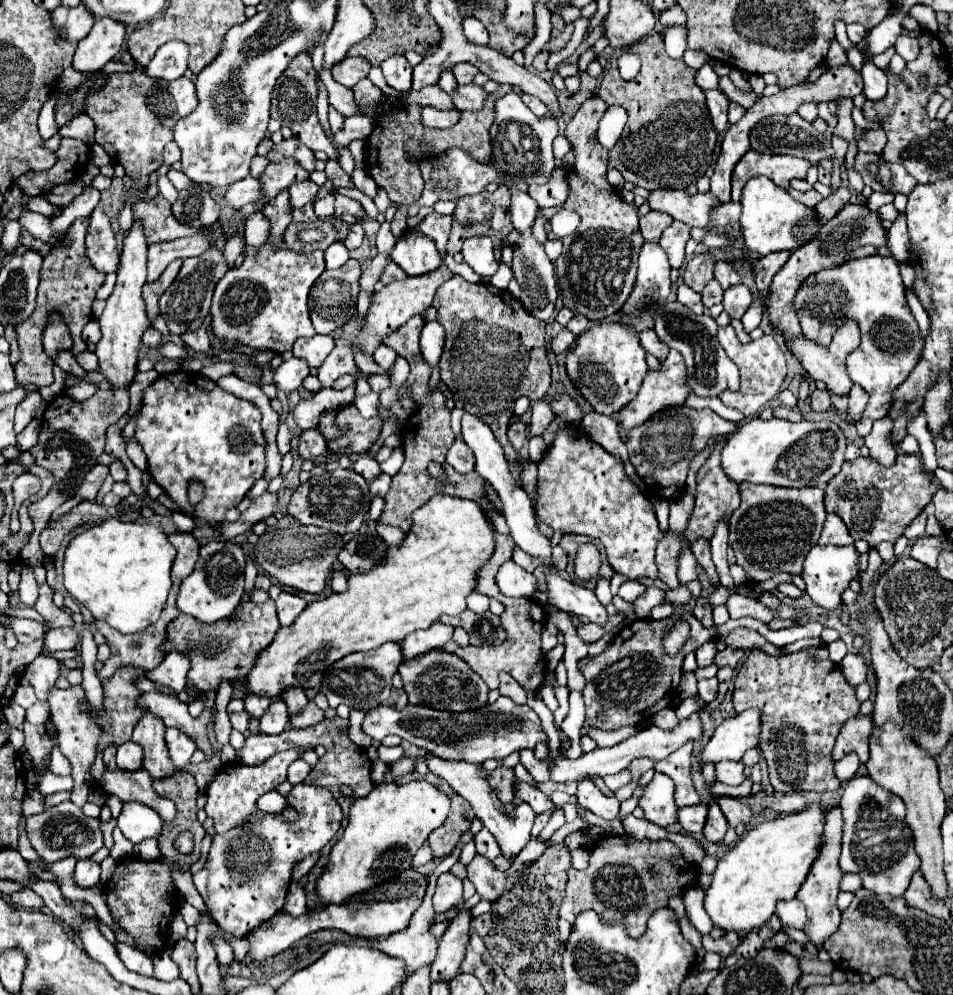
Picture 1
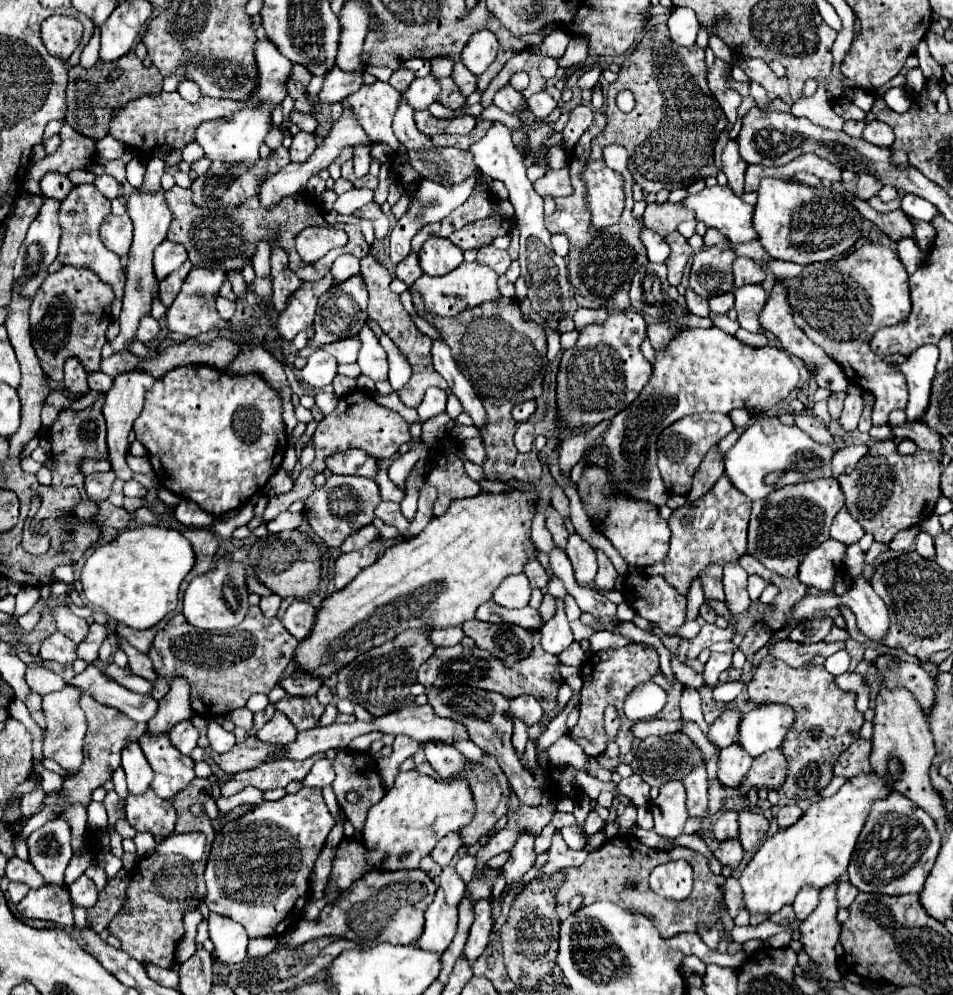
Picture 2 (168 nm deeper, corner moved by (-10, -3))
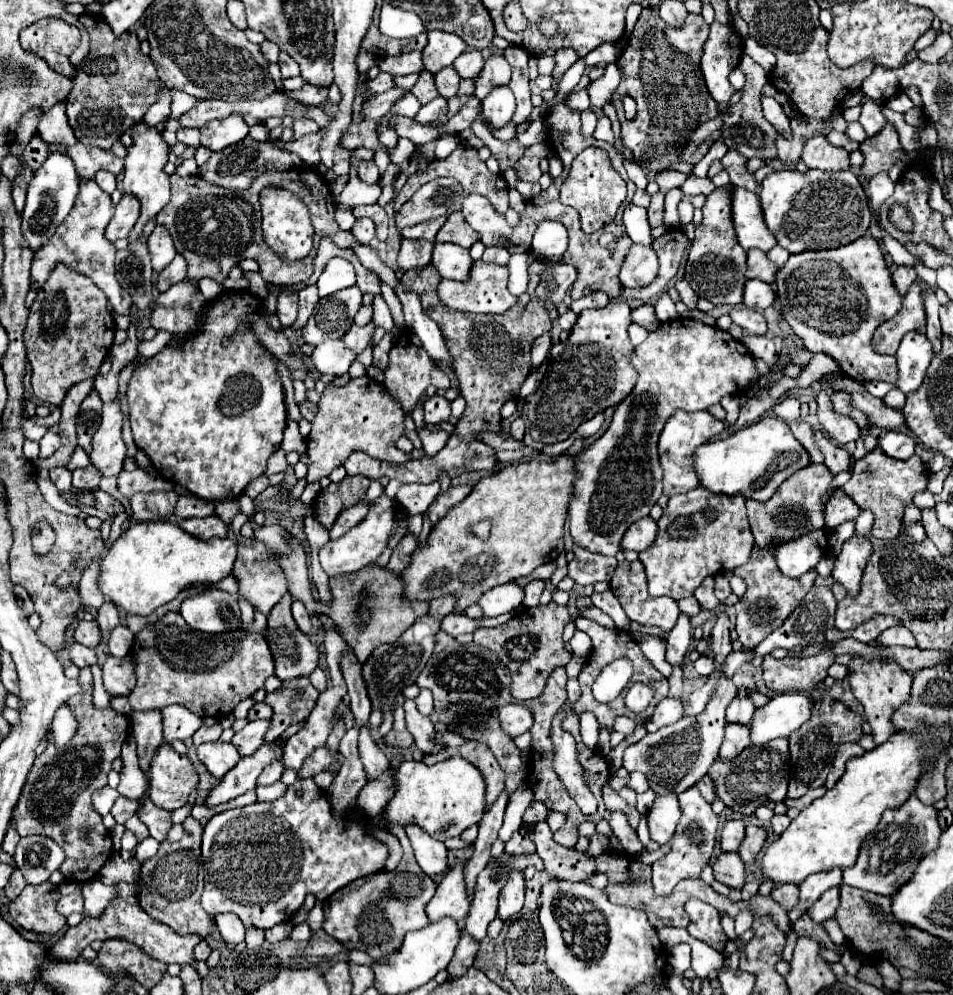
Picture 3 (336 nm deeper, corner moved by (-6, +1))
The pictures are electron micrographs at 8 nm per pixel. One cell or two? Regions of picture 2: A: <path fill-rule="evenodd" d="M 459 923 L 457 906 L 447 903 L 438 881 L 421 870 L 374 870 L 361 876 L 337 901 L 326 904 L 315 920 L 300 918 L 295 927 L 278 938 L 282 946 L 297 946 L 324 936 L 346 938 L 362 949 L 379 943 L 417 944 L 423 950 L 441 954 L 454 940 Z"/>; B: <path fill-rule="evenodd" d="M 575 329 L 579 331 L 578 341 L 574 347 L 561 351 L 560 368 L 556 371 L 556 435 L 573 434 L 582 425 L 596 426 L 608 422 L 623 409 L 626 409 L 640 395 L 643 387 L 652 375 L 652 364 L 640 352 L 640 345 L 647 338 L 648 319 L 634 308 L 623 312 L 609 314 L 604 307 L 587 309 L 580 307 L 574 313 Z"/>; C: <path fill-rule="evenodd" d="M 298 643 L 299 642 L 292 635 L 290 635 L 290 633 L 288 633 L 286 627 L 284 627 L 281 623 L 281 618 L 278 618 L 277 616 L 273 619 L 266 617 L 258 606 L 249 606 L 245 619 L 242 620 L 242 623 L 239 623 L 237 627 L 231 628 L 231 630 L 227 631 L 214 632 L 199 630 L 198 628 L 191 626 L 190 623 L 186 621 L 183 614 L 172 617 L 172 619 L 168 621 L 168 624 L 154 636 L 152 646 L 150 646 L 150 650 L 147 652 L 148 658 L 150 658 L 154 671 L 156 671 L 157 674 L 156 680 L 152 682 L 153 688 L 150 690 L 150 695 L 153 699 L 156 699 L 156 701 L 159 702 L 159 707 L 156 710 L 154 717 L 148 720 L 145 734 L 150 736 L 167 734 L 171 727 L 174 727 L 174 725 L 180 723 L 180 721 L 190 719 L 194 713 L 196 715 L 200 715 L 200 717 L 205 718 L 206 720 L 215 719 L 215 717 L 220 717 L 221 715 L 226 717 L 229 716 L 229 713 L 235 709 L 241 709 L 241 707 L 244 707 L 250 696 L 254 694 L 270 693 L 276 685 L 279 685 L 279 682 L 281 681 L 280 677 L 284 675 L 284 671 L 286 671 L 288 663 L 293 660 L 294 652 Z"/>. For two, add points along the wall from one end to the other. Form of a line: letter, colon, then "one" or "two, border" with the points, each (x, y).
A: two, border (438, 887), (433, 898), (425, 908), (424, 925), (421, 935), (416, 940), (417, 943)
B: two, border (609, 314), (600, 324), (586, 325), (580, 330)
C: two, border (158, 701), (167, 692), (169, 684), (181, 676), (189, 687), (189, 704), (194, 712)

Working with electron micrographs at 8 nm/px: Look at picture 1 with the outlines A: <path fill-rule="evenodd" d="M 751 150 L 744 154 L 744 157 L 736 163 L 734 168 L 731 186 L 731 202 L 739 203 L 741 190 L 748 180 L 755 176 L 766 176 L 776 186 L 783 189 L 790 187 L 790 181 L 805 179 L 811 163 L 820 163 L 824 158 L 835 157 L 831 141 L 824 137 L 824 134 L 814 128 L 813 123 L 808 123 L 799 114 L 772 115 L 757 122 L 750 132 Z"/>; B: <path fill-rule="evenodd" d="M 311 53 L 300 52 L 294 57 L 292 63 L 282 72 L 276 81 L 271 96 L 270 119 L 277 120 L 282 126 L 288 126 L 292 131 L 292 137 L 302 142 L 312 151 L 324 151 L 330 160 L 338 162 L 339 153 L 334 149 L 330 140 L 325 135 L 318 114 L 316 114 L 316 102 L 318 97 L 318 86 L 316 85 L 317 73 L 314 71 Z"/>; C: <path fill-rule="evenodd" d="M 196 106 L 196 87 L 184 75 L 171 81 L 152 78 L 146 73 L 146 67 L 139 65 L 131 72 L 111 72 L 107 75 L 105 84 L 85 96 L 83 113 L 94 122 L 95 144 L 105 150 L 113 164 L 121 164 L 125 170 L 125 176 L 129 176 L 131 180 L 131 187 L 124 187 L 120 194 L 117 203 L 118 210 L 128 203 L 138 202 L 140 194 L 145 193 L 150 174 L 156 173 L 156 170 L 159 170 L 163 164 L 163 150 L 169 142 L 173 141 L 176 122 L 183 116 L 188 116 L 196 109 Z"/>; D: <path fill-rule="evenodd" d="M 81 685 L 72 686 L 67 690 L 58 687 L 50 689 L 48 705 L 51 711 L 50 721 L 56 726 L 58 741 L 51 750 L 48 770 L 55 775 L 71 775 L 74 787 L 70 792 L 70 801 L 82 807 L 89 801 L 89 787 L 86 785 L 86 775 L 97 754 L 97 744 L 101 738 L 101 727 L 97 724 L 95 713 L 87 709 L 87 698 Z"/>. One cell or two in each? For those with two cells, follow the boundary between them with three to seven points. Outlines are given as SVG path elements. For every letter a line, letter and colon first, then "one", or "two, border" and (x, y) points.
A: two, border (751, 149), (762, 153), (787, 154), (800, 157), (810, 163)
B: one
C: one
D: two, border (56, 743), (60, 752), (71, 765), (71, 775)

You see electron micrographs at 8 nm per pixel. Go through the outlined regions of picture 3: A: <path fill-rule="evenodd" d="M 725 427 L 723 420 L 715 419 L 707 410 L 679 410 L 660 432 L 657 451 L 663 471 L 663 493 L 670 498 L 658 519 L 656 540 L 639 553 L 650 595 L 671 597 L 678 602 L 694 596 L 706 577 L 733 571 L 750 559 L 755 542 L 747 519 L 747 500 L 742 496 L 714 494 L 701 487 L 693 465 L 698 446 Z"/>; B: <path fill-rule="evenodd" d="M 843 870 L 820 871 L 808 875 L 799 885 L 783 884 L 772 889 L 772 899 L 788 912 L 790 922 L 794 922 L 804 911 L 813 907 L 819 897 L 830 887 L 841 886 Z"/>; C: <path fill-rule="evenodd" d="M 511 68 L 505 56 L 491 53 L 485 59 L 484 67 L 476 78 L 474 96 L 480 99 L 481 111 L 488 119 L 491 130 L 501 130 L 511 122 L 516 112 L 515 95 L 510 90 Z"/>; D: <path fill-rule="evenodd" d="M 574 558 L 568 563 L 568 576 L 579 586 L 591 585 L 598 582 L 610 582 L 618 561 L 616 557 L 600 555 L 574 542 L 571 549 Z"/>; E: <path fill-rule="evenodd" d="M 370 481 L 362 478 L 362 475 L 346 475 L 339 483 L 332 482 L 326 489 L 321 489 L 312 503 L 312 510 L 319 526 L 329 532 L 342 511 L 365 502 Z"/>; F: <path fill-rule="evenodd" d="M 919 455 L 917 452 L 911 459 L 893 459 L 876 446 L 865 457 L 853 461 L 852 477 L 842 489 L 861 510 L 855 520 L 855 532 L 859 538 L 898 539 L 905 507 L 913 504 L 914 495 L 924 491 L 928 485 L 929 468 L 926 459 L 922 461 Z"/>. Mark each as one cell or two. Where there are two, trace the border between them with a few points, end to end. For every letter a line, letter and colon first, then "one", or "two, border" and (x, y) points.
A: two, border (699, 486), (687, 492), (673, 494), (670, 497)
B: two, border (799, 885), (798, 900), (786, 911)
C: two, border (509, 86), (495, 87), (480, 101)
D: one
E: one
F: two, border (861, 510), (868, 510), (872, 514), (872, 535)

